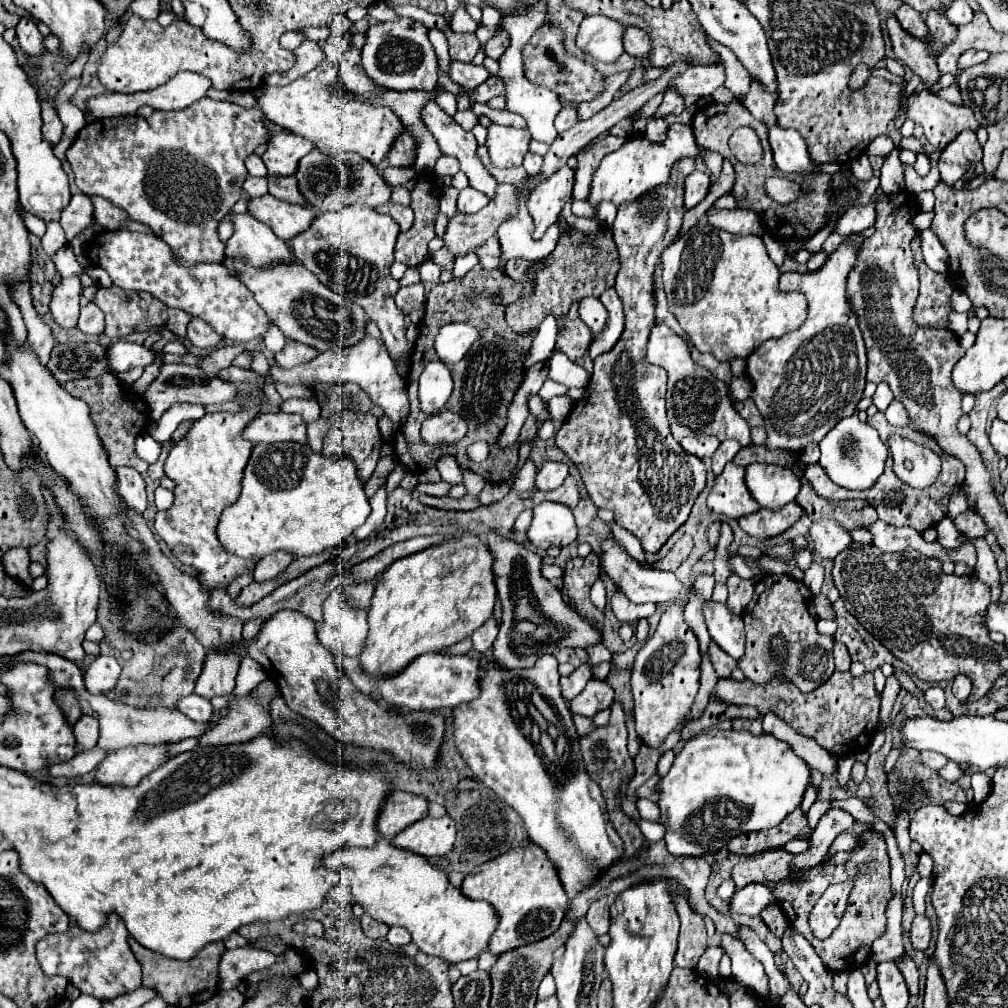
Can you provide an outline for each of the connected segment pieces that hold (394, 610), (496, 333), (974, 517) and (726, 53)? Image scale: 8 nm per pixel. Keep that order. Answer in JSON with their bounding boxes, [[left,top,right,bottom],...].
[[359,533,497,677],[393,265,535,483],[955,513,989,539],[709,37,751,99]]

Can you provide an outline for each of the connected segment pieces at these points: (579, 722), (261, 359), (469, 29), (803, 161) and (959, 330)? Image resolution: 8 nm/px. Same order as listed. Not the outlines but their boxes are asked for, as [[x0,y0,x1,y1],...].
[[573,717,597,737],[251,352,269,375],[451,4,477,33],[767,123,843,175],[949,313,967,337]]

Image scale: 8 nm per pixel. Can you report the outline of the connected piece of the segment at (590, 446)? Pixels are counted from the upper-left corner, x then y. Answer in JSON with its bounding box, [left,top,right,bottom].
[557,157,705,553]

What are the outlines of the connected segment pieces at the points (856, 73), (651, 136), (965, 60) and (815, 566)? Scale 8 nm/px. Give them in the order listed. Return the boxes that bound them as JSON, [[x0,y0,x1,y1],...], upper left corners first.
[[849,63,905,90],[645,119,669,143],[957,49,989,69],[803,561,825,595]]

